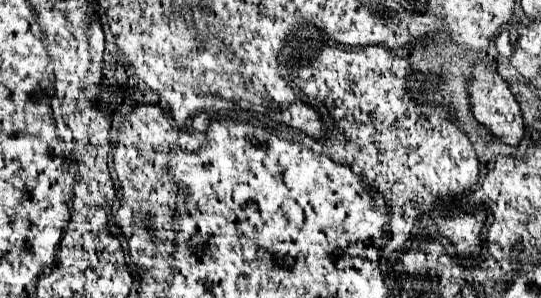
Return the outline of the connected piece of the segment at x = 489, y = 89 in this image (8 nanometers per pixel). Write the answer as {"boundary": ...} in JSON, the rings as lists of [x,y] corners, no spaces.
{"boundary":[[[484,61],[476,63],[476,67],[472,69],[472,77],[474,77],[474,81],[468,85],[468,93],[470,93],[472,113],[478,119],[478,123],[486,125],[504,143],[518,145],[520,139],[524,137],[524,121],[522,121],[520,107],[518,107],[512,91],[508,89],[508,85],[502,81],[498,71],[490,63],[484,63]]]}

